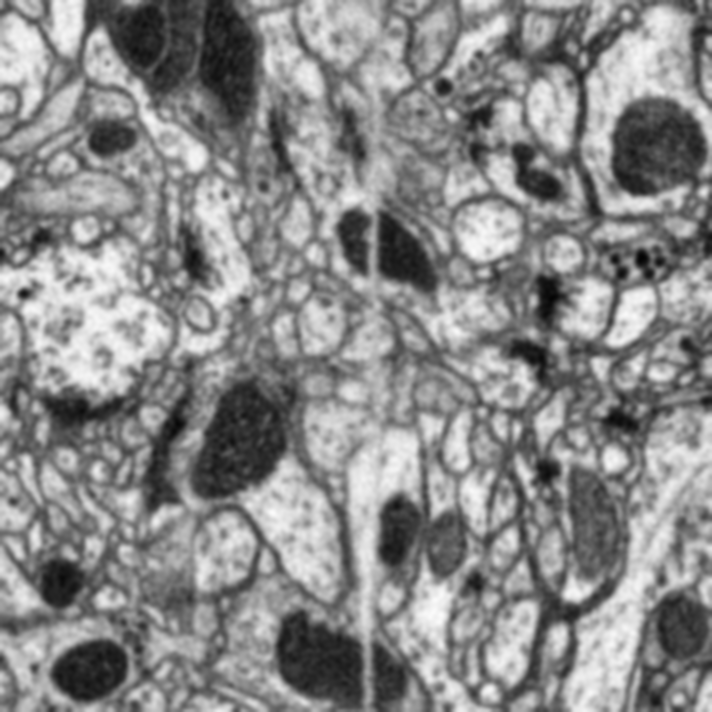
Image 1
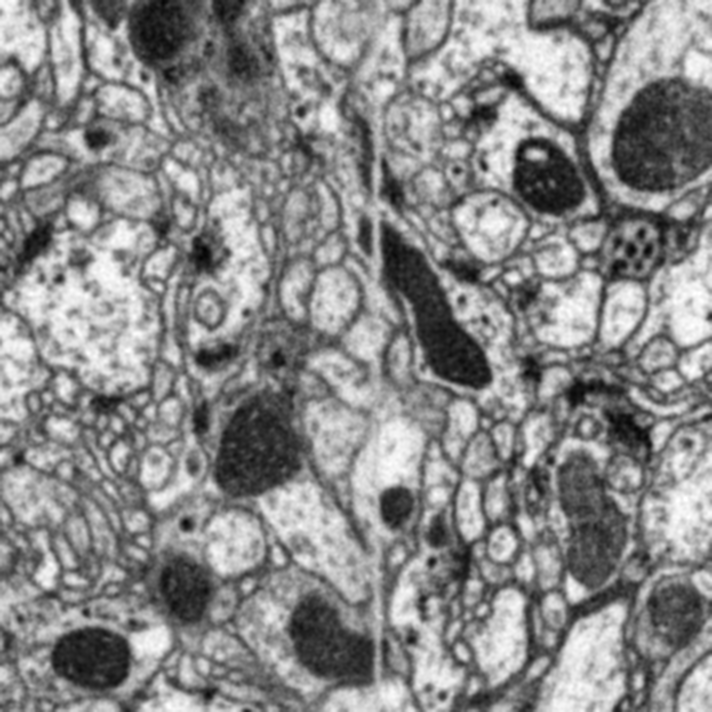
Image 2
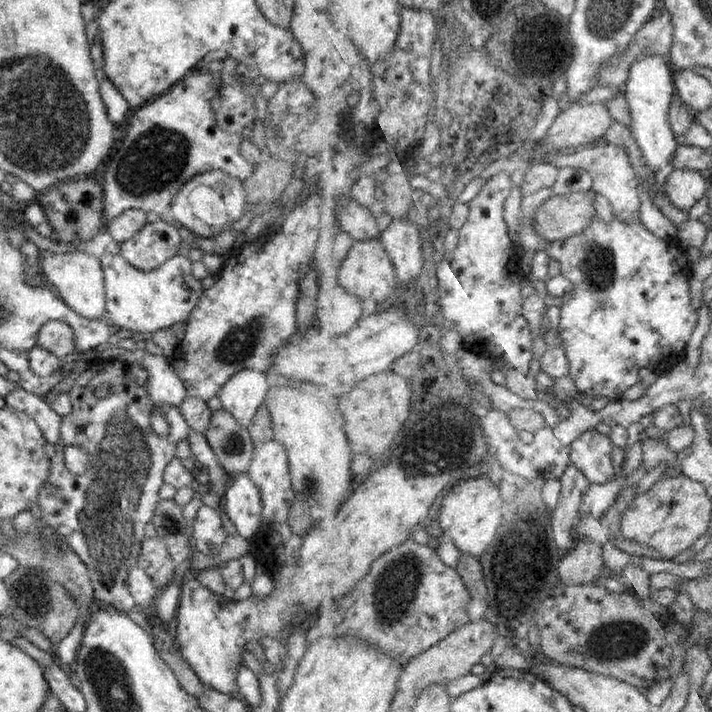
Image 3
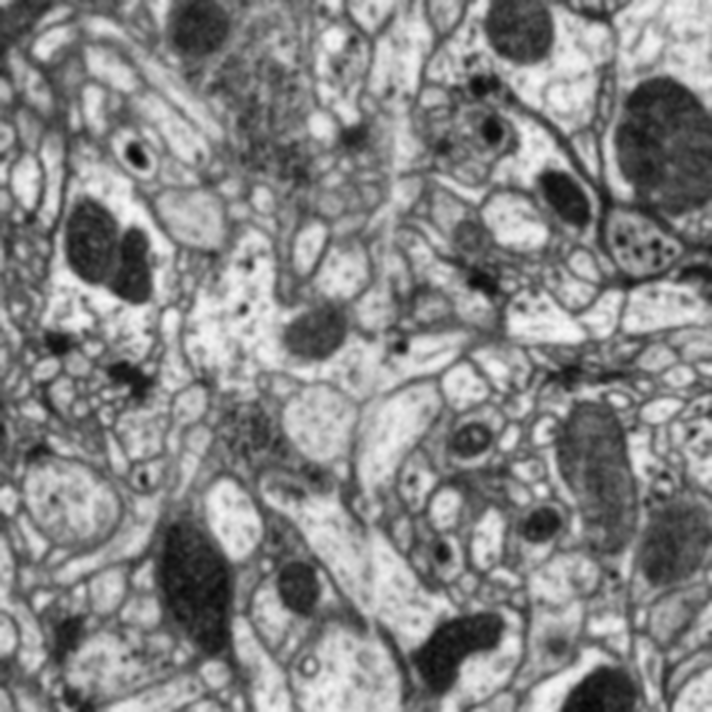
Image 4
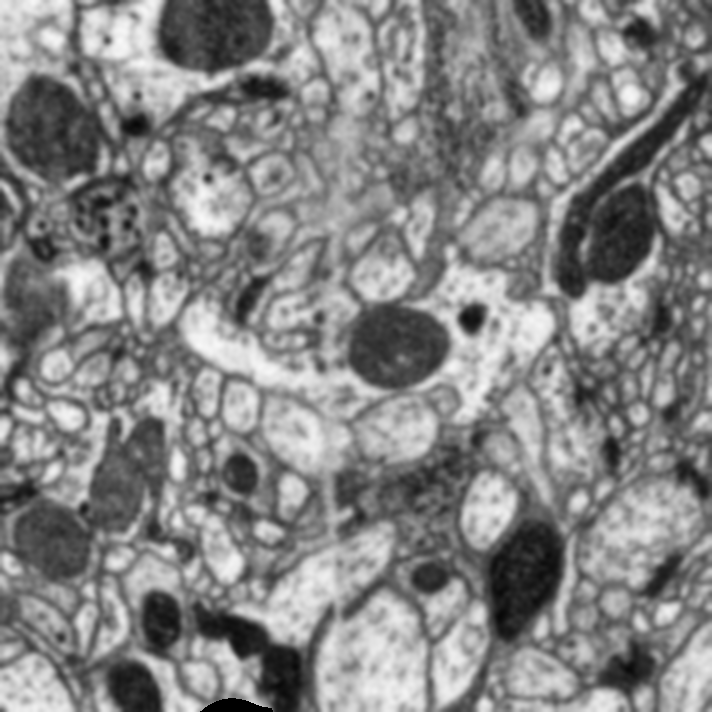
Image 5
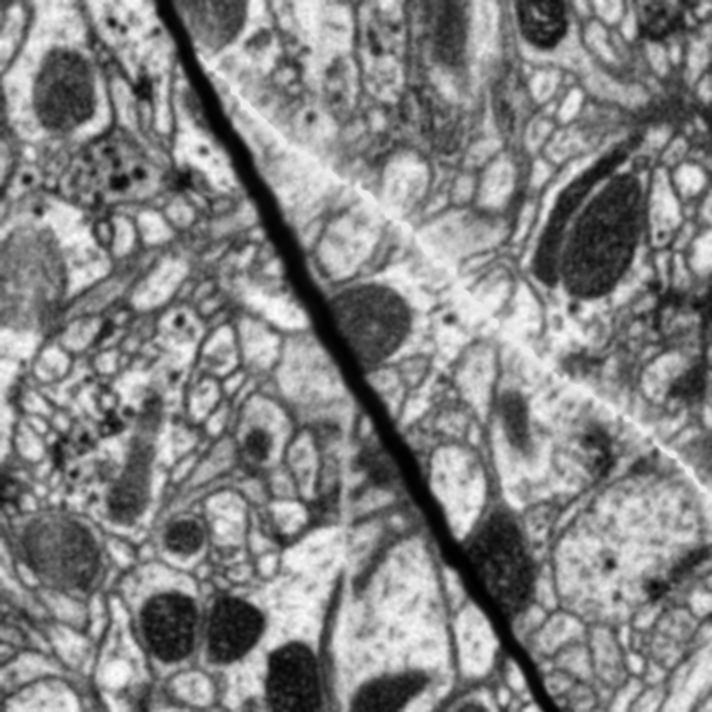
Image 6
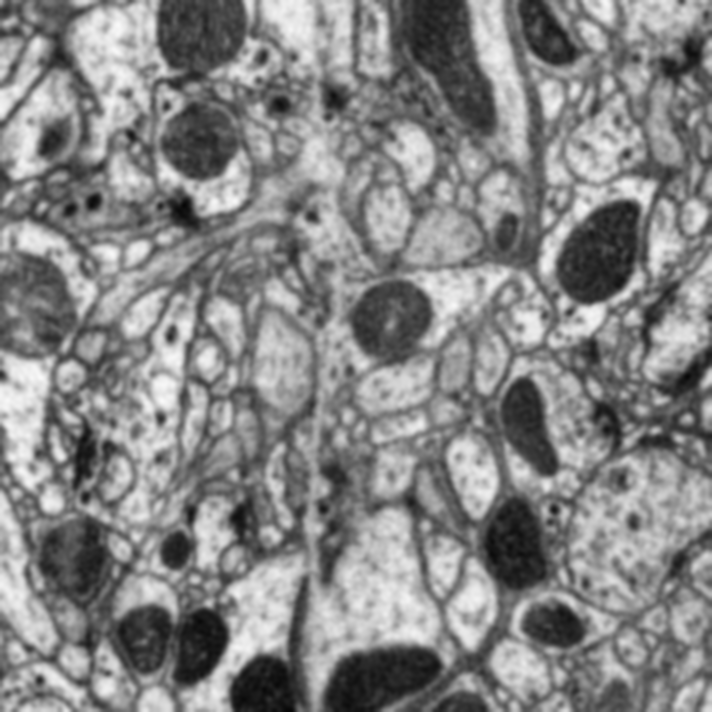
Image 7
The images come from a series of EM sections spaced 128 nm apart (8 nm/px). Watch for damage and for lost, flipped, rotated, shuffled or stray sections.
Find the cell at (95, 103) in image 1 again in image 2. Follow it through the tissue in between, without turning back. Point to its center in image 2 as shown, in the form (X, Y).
(118, 103)

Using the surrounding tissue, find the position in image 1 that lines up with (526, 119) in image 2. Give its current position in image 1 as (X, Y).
(525, 121)

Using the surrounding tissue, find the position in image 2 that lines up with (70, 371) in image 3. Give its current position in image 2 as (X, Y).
(633, 385)

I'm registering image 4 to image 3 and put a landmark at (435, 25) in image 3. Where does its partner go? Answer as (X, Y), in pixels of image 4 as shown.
(303, 10)

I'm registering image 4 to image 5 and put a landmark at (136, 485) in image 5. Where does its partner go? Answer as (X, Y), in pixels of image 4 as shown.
(576, 474)

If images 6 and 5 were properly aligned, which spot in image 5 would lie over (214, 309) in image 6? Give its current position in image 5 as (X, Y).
(199, 344)

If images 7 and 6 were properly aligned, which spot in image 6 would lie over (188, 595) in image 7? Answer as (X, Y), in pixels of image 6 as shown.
(211, 582)

